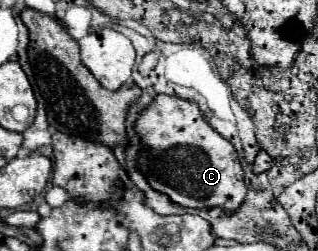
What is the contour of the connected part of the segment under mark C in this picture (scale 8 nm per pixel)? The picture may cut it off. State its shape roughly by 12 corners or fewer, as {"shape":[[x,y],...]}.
{"shape":[[157,94],[135,168],[173,204],[233,214],[237,150],[195,102]]}

